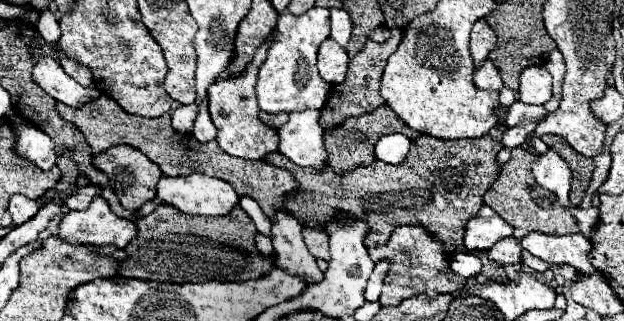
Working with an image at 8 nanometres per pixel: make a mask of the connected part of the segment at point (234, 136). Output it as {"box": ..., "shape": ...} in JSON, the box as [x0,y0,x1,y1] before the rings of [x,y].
{"box":[209,37,279,159],"shape":[[[271,37],[257,49],[253,57],[253,61],[249,63],[249,67],[245,69],[243,75],[239,77],[227,77],[227,79],[219,79],[213,87],[209,87],[209,113],[211,113],[211,121],[217,127],[217,143],[219,147],[235,157],[241,159],[263,159],[265,153],[273,153],[277,151],[279,139],[277,139],[277,131],[263,125],[259,121],[259,107],[257,107],[257,97],[255,97],[255,81],[257,81],[257,71],[259,65],[265,61],[267,55],[267,47],[271,43]]]}

